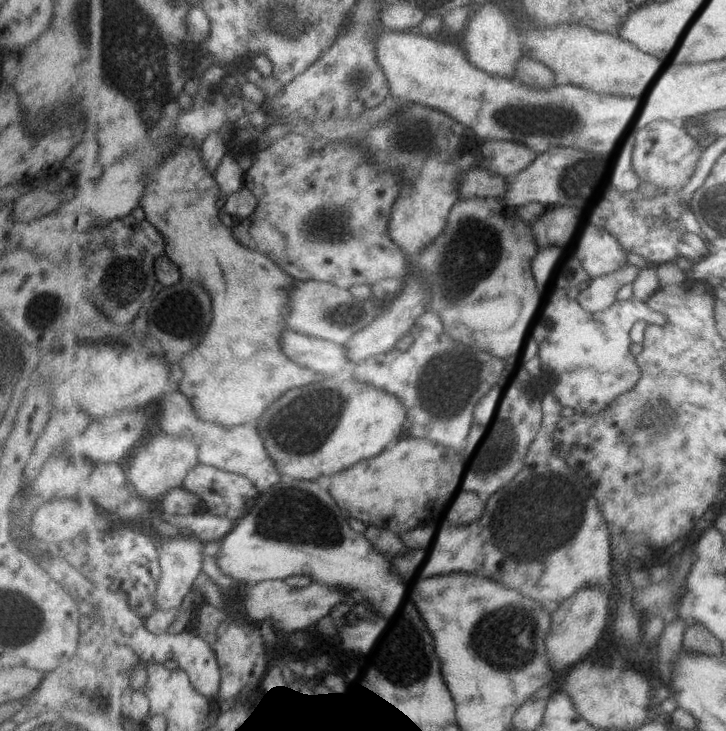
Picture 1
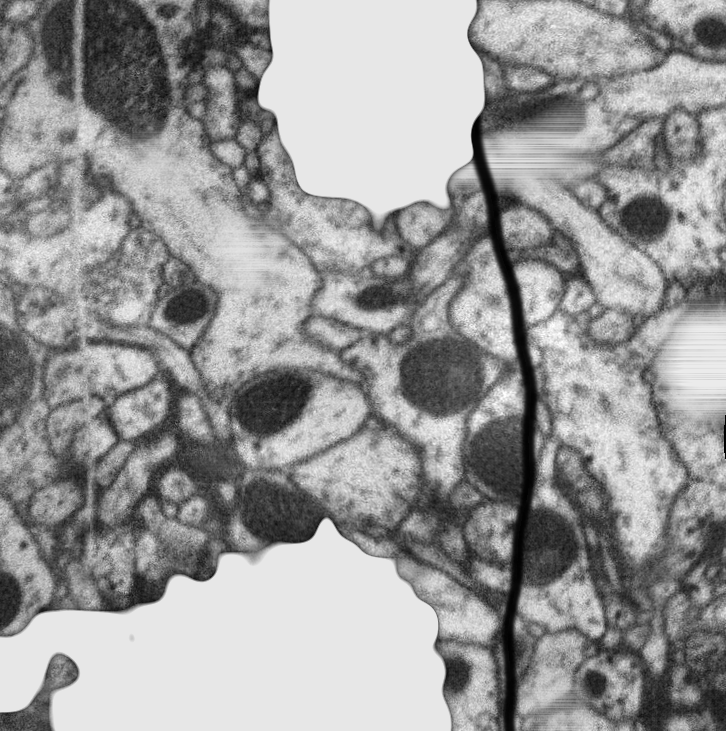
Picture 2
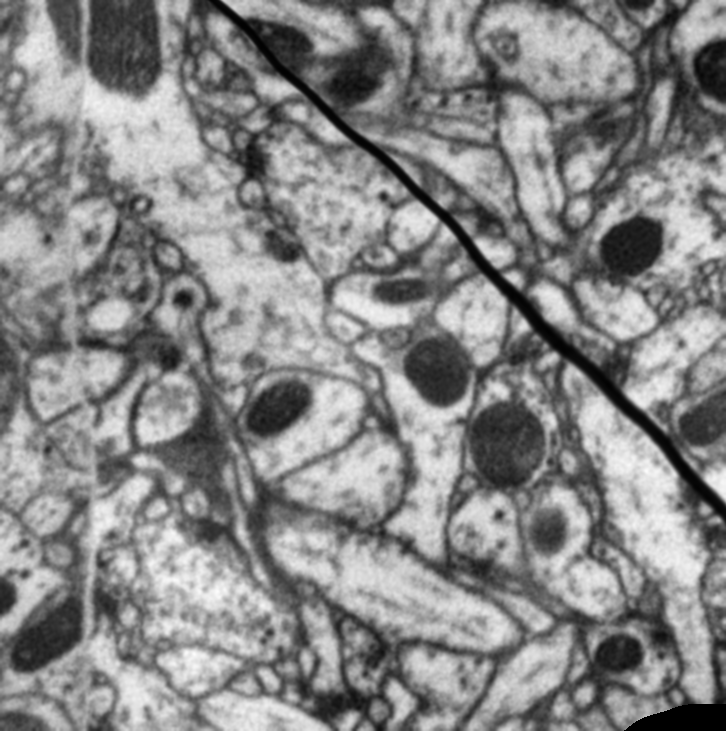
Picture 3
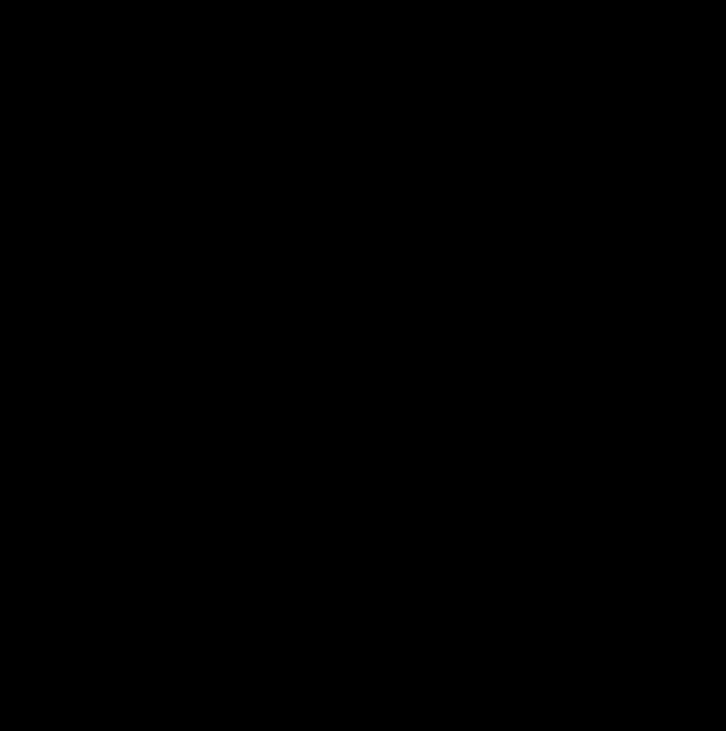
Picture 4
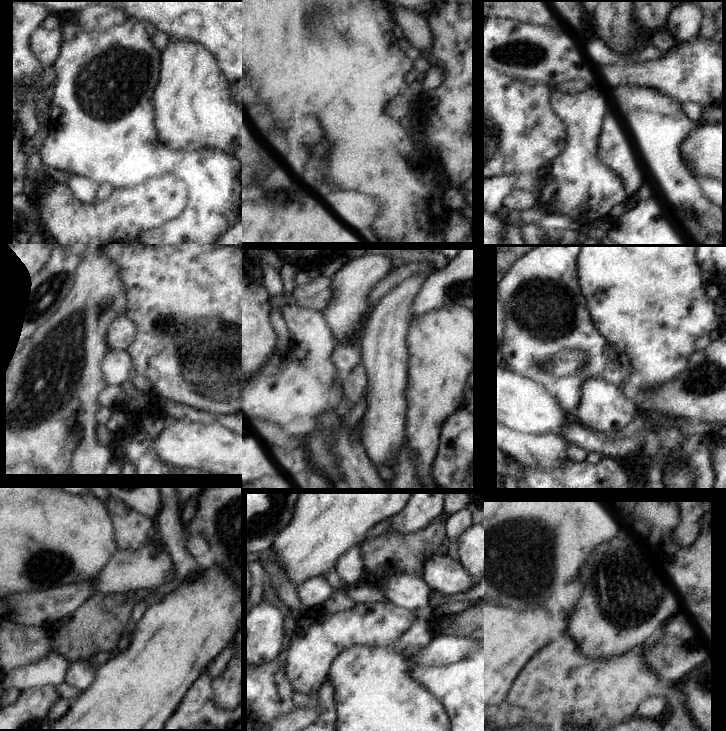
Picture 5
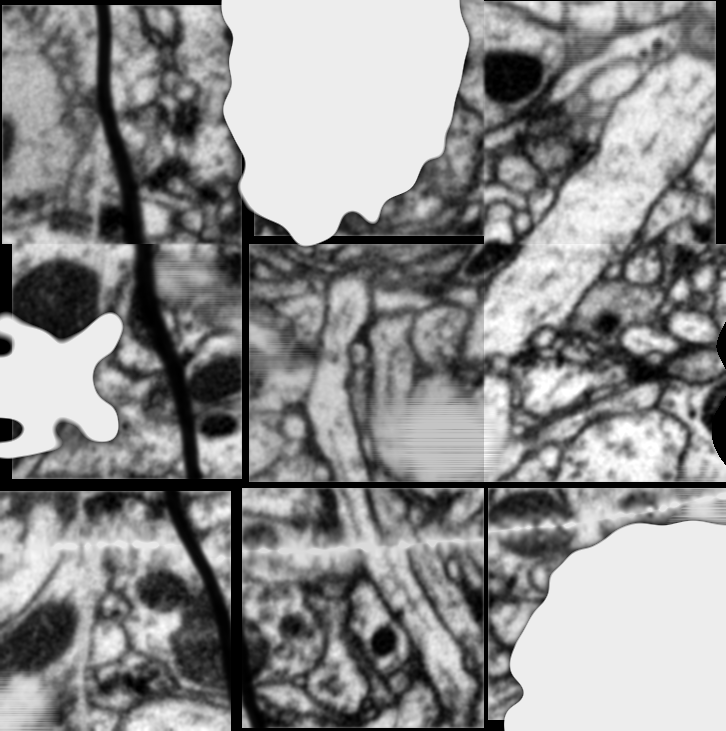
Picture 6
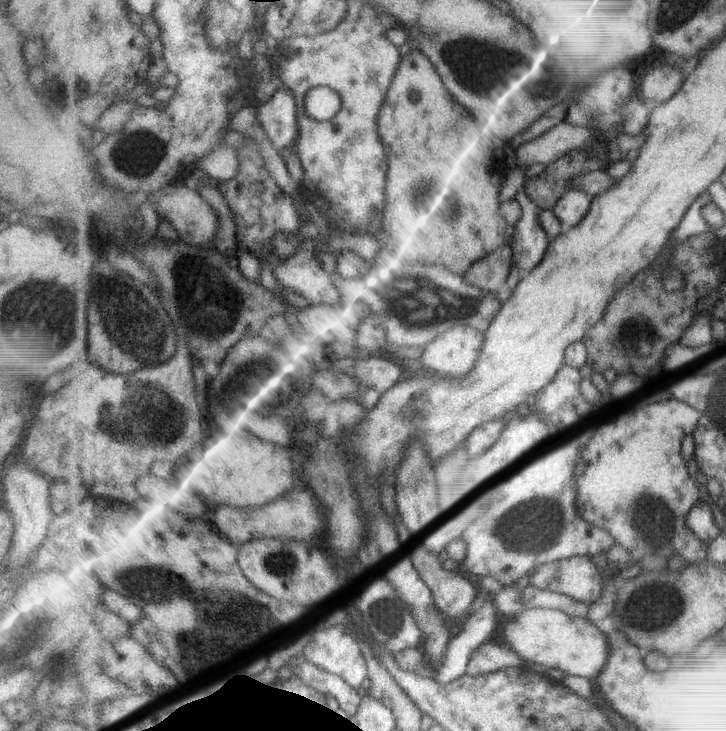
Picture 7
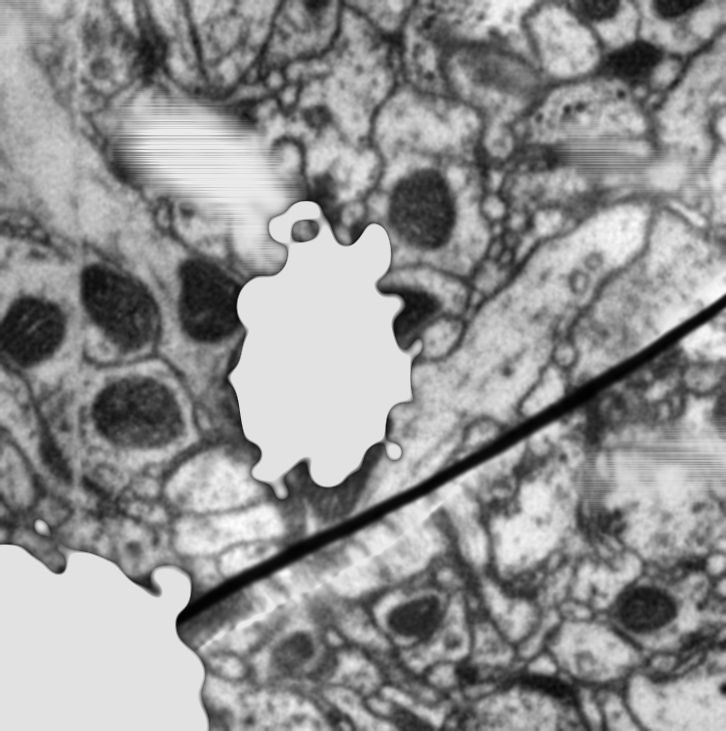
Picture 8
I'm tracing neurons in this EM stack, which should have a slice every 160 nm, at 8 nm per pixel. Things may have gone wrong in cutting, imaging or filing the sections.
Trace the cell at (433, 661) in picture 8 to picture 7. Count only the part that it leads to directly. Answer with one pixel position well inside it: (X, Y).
(530, 519)

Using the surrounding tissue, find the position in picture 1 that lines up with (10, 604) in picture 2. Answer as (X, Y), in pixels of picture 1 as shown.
(38, 618)

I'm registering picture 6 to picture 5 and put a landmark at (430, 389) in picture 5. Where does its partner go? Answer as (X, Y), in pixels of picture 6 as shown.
(434, 378)

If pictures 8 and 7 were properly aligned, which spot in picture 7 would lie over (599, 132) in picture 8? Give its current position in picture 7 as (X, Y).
(609, 130)

